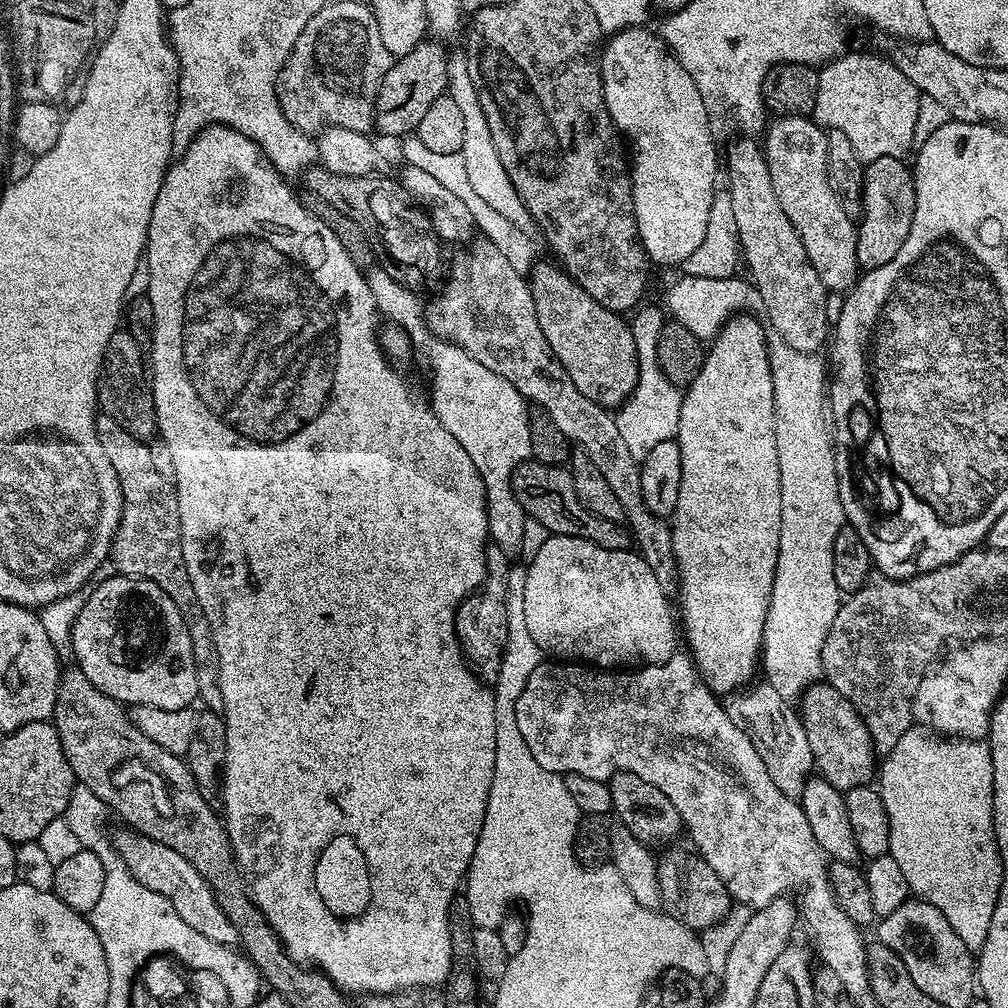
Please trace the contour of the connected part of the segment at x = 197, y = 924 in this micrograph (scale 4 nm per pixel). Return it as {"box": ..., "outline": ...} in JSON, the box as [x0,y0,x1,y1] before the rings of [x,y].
{"box":[114,831,237,945],"outline":[[[123,831],[114,836],[114,847],[123,858],[130,874],[134,874],[134,878],[138,878],[142,886],[162,894],[162,898],[166,898],[170,906],[178,910],[178,918],[182,918],[186,926],[198,930],[198,934],[206,934],[206,938],[219,944],[235,945],[237,938],[234,926],[230,926],[230,918],[222,914],[222,906],[218,906],[206,878],[202,878],[202,874],[198,874],[198,870],[194,870],[194,866],[190,866],[190,862],[186,862],[186,858],[178,854],[178,850],[170,850],[170,846],[162,846],[141,836],[139,832]]]}

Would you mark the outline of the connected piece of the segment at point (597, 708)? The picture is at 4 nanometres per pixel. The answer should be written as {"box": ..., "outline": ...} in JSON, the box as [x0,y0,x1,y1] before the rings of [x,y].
{"box":[516,651,871,1002],"outline":[[[676,651],[671,658],[661,664],[651,664],[645,668],[633,668],[631,670],[605,670],[603,668],[593,668],[579,662],[541,662],[530,674],[530,679],[526,682],[526,690],[522,690],[522,695],[516,699],[516,717],[518,718],[518,730],[522,734],[522,742],[526,742],[526,747],[530,749],[530,754],[534,754],[534,762],[542,766],[542,770],[558,772],[566,777],[570,774],[583,774],[585,778],[598,778],[602,781],[609,781],[616,772],[629,772],[642,778],[642,782],[650,782],[650,786],[658,786],[670,802],[674,802],[674,810],[678,810],[680,823],[686,829],[686,836],[693,840],[695,851],[709,864],[710,868],[718,874],[718,878],[725,884],[731,899],[736,904],[746,904],[751,909],[765,908],[770,902],[787,897],[787,892],[792,892],[795,888],[800,888],[800,904],[798,912],[802,917],[802,924],[808,927],[808,932],[812,935],[811,947],[818,957],[819,963],[825,968],[834,970],[842,983],[843,993],[856,1002],[871,1001],[869,990],[868,972],[868,948],[864,940],[860,937],[861,929],[838,906],[838,902],[832,893],[832,884],[828,881],[829,857],[824,855],[822,846],[818,846],[818,841],[814,839],[813,832],[810,831],[810,822],[806,822],[806,814],[800,809],[799,803],[793,797],[782,794],[778,786],[774,786],[774,778],[770,778],[770,773],[766,771],[766,766],[762,763],[762,758],[758,758],[758,750],[754,750],[754,742],[746,738],[734,722],[730,722],[727,707],[720,704],[717,695],[702,681],[700,674],[696,671],[696,666],[692,662],[691,655],[683,651]]]}

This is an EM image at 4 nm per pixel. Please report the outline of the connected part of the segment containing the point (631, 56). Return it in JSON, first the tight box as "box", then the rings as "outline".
{"box":[600,26,718,268],"outline":[[[629,26],[615,33],[603,45],[600,73],[606,110],[630,149],[640,245],[653,265],[672,268],[691,259],[706,238],[710,206],[718,188],[716,144],[708,121],[709,105],[694,86],[694,78],[686,74],[663,39],[646,29]]]}

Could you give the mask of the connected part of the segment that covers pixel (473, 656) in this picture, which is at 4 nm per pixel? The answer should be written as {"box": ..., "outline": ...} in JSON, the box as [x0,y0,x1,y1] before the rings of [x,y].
{"box":[456,546,509,682],"outline":[[[495,546],[489,547],[484,581],[461,602],[456,611],[456,640],[460,643],[460,651],[469,668],[484,682],[494,682],[502,666],[502,654],[506,646],[506,586],[509,567],[509,553]]]}

